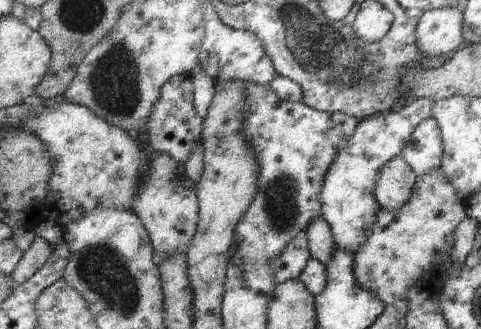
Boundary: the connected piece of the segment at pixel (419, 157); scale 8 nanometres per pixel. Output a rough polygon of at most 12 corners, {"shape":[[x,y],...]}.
{"shape":[[431,117],[401,157],[417,177],[442,167],[444,137]]}

